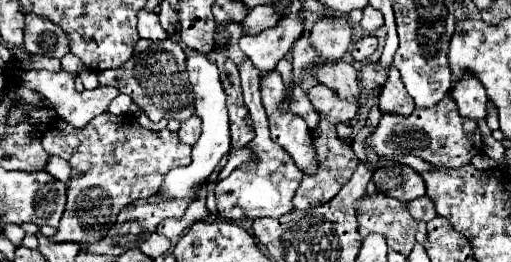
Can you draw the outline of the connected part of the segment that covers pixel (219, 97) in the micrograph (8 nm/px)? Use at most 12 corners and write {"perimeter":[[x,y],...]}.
{"perimeter":[[186,50],[196,114],[192,164],[166,174],[164,198],[184,198],[232,148],[218,66]]}

